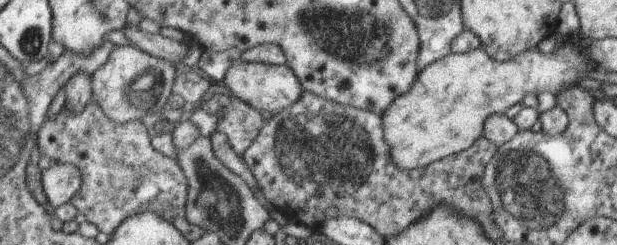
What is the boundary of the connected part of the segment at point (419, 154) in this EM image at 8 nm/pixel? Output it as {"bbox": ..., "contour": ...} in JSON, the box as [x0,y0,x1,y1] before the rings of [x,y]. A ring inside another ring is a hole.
{"bbox":[382,41,594,170],"contour":[[[564,41],[558,42],[557,46],[558,49],[553,53],[551,51],[544,54],[532,49],[503,62],[495,60],[484,47],[480,47],[461,54],[450,53],[444,59],[425,67],[417,75],[413,89],[394,100],[389,109],[382,113],[384,139],[390,147],[393,162],[403,170],[418,170],[448,156],[469,150],[483,135],[485,123],[492,114],[504,114],[508,107],[520,102],[526,94],[536,96],[542,92],[555,94],[562,91],[569,84],[577,83],[578,78],[586,77],[586,72],[594,70],[593,64],[589,63],[588,55],[585,60],[578,55],[578,50],[581,49],[564,44]]]}

